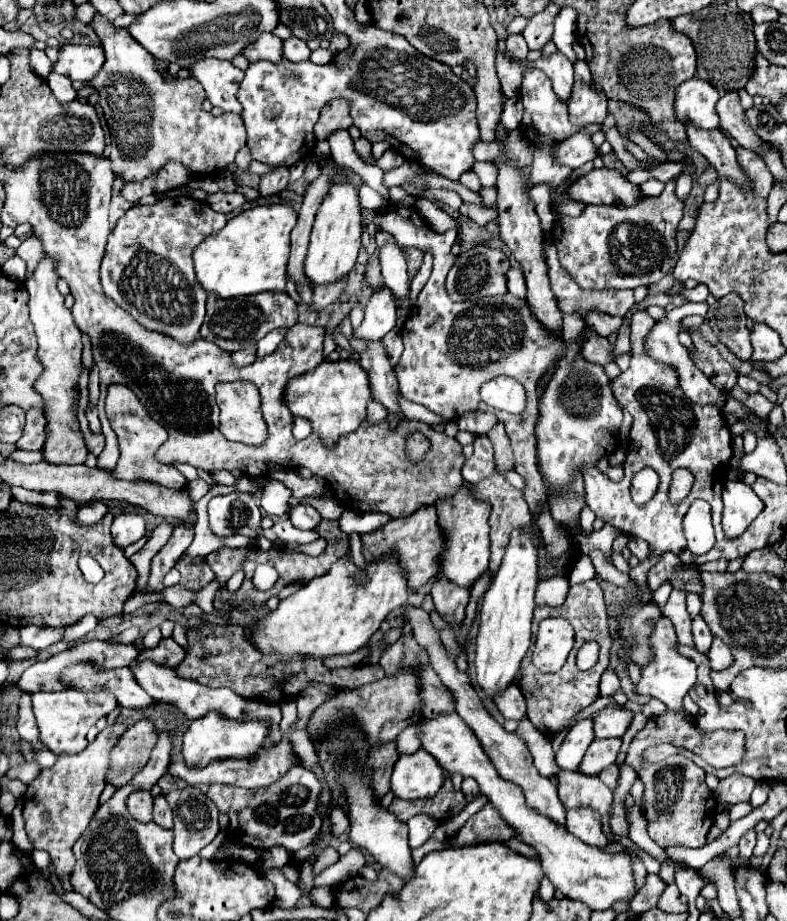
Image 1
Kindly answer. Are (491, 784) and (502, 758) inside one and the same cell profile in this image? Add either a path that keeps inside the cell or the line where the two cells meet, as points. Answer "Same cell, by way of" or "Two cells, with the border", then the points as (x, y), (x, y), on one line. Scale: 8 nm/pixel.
Two cells, with the border (473, 732), (481, 742), (486, 756), (489, 756), (490, 762), (493, 762), (498, 776), (521, 786), (522, 792), (525, 794), (526, 804)

